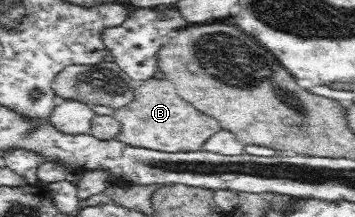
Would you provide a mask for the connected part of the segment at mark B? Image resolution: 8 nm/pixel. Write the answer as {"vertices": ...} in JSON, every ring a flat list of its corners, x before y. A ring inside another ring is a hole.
{"vertices":[[164,79,140,82,133,91,131,102,117,108,113,117,121,124,121,131,115,138,128,146,149,148,162,152,194,152,221,129,215,118,200,112,184,100,175,86]]}

